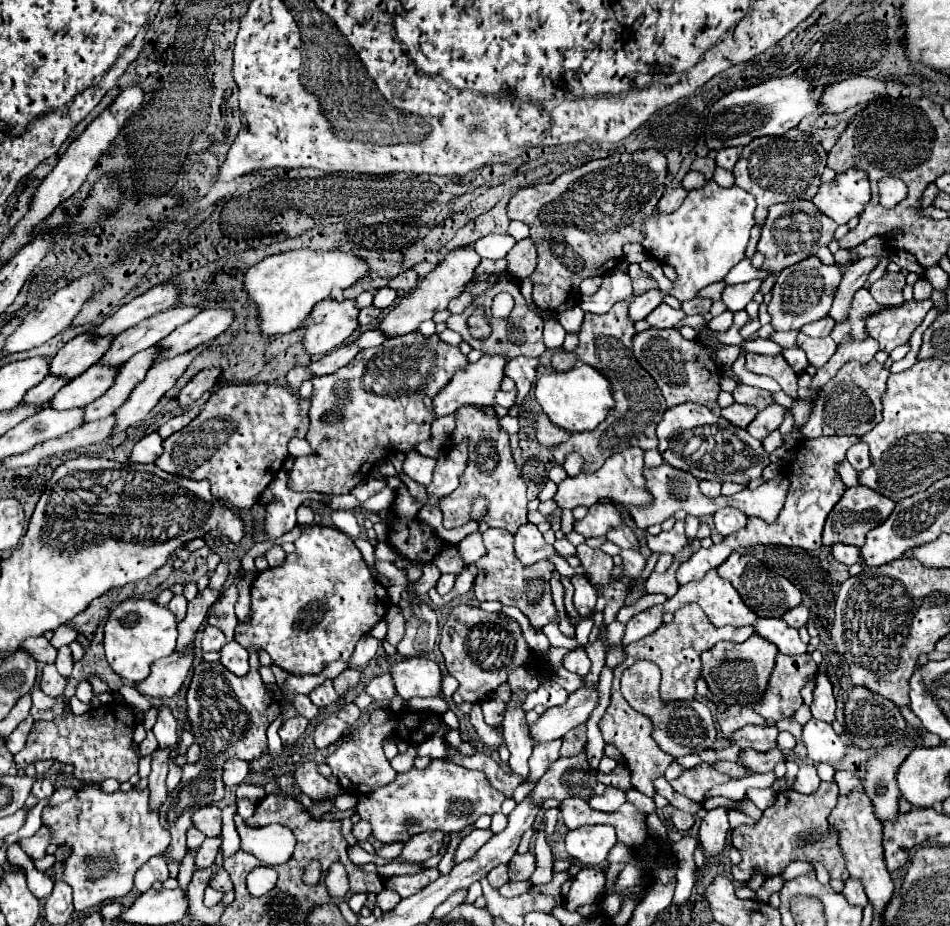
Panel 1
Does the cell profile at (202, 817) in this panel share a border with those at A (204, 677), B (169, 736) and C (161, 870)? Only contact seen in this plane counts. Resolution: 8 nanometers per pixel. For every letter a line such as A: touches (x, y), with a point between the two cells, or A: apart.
A: touches (198, 809)
B: apart
C: apart

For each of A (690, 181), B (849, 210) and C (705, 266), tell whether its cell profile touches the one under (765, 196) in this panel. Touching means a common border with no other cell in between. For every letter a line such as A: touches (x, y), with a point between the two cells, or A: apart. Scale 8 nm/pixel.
A: apart
B: touches (816, 191)
C: touches (754, 198)

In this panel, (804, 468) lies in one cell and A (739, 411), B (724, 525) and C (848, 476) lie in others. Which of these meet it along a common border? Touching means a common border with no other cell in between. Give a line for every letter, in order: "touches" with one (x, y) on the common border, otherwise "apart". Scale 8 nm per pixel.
A: apart
B: touches (739, 529)
C: touches (839, 474)

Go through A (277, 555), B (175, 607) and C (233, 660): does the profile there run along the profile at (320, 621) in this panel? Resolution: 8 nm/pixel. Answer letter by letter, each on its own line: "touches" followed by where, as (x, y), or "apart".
A: touches (281, 564)
B: apart
C: touches (240, 643)

